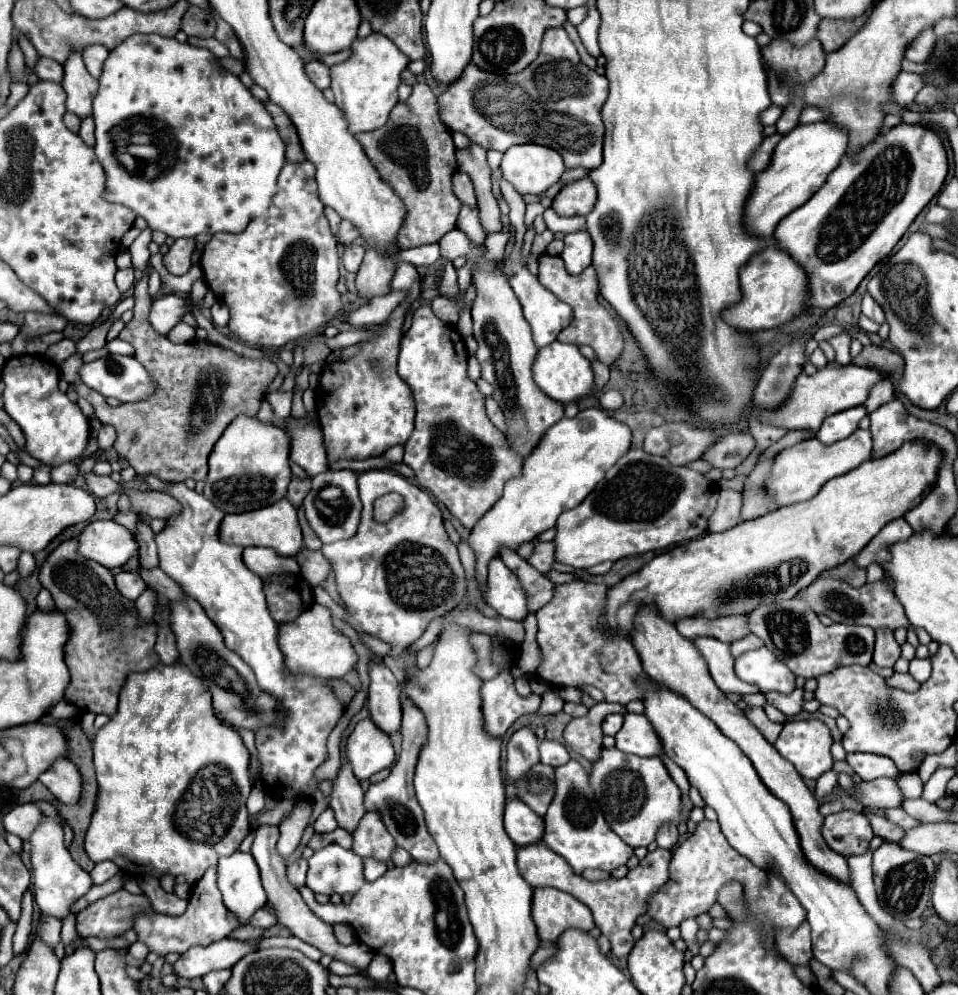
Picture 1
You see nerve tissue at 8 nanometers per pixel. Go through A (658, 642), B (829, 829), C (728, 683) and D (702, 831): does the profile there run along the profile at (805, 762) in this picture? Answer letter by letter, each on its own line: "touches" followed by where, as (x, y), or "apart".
A: touches (788, 761)
B: apart
C: apart
D: apart

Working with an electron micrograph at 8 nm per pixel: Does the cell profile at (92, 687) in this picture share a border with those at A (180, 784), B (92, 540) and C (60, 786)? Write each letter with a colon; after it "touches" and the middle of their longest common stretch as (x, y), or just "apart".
A: touches (124, 683)
B: touches (89, 558)
C: apart

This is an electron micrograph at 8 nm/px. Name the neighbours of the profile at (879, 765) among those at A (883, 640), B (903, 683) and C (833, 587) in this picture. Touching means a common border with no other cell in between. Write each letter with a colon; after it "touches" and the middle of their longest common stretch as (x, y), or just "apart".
A: apart
B: apart
C: apart

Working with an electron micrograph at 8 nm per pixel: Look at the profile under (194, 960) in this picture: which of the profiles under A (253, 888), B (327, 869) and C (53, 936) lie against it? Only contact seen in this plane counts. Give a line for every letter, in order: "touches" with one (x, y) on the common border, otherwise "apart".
A: apart
B: apart
C: apart

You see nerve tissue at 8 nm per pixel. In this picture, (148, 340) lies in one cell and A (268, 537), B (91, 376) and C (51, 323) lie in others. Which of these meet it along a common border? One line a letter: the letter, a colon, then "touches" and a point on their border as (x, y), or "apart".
A: apart
B: touches (150, 378)
C: apart

